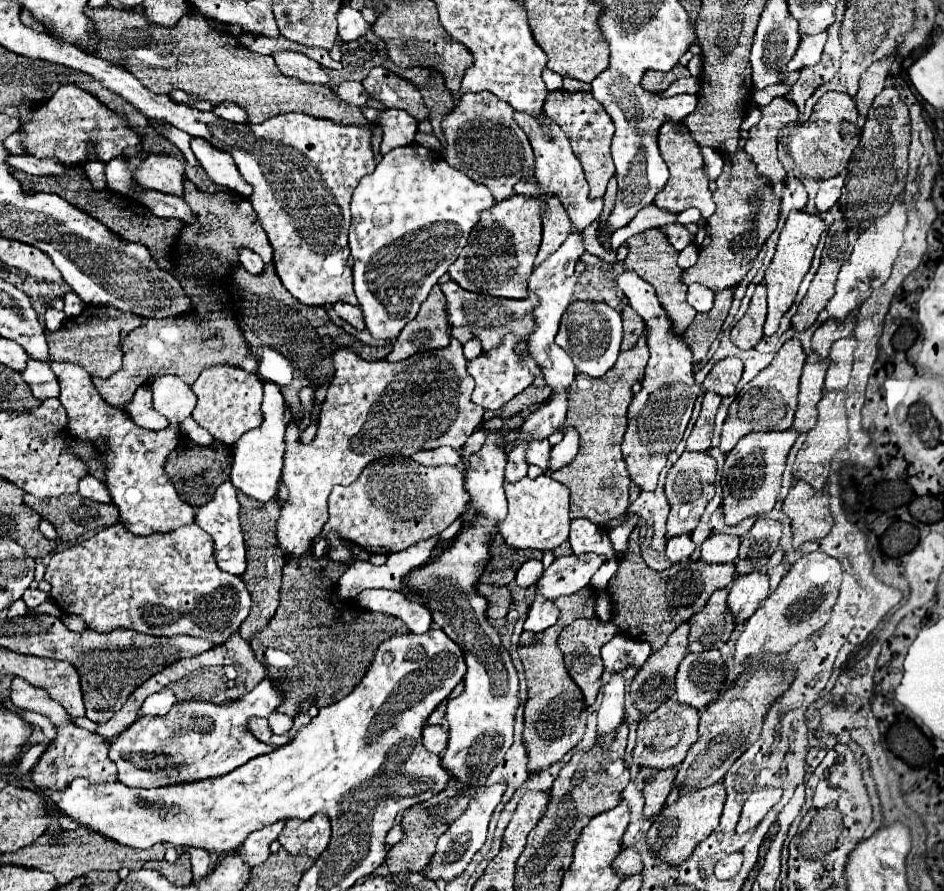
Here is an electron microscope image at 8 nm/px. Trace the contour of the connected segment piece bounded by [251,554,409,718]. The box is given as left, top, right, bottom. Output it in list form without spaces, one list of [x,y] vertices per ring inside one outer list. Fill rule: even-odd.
[[[307,554],[299,560],[289,560],[283,568],[283,586],[281,586],[281,604],[273,616],[273,620],[251,640],[251,648],[257,656],[257,660],[265,666],[267,678],[277,686],[279,692],[283,692],[283,702],[277,706],[277,712],[283,712],[291,718],[295,718],[301,710],[301,702],[307,698],[315,698],[315,706],[323,708],[335,700],[341,700],[353,688],[357,686],[357,678],[361,682],[363,674],[367,672],[369,664],[373,662],[377,646],[397,634],[407,634],[409,628],[405,622],[391,614],[379,614],[379,612],[361,612],[359,616],[353,616],[353,610],[357,610],[357,602],[351,600],[339,600],[337,596],[337,580],[349,566],[343,562],[329,562],[325,556],[315,560],[313,554]],[[277,654],[285,654],[285,664],[277,664]]]

